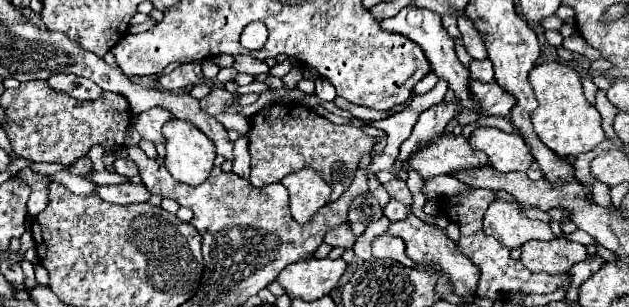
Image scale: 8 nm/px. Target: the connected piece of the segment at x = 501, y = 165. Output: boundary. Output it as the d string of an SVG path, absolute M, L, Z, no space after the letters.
M478 128L470 136L470 146L482 150L488 162L500 172L526 172L532 164L530 146L520 134L508 134L498 128Z

